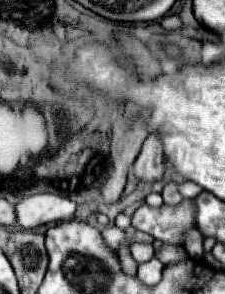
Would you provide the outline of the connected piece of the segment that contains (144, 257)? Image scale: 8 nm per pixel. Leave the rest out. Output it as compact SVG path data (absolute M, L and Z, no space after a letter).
M132 243L130 251L132 251L132 257L134 257L138 263L150 261L150 259L154 257L154 247L152 247L152 243Z

